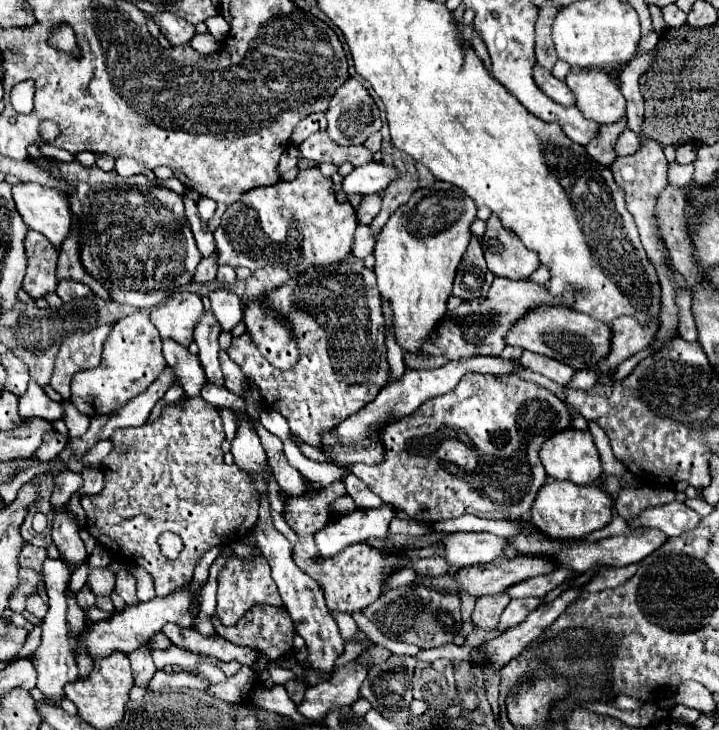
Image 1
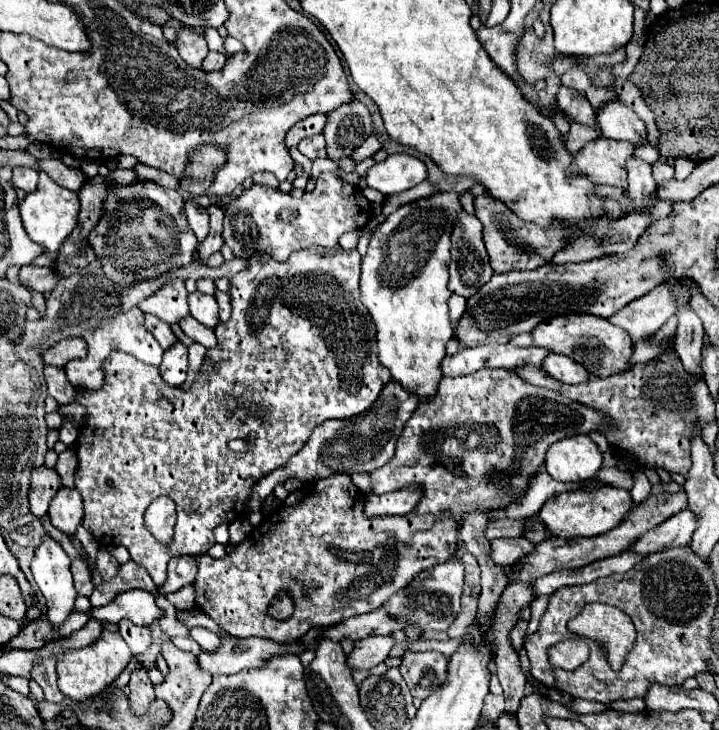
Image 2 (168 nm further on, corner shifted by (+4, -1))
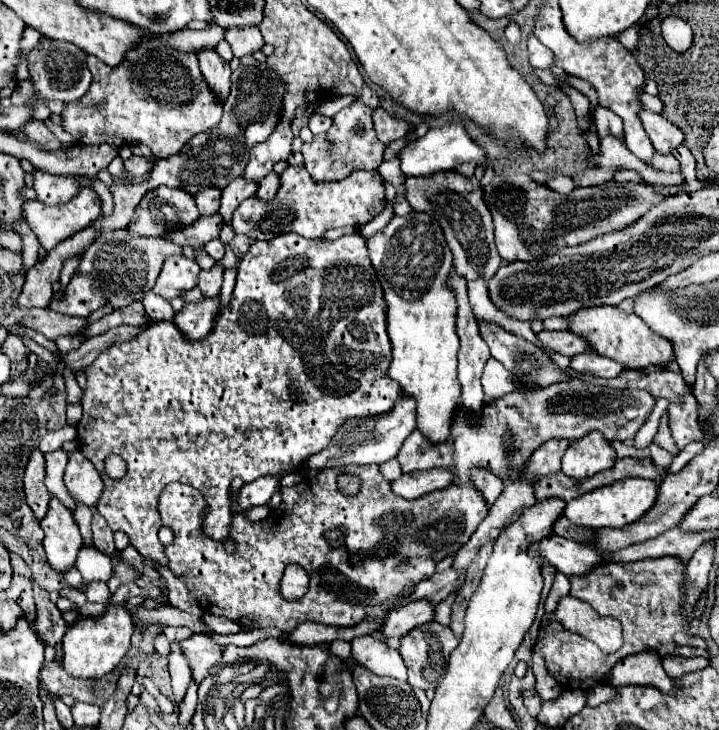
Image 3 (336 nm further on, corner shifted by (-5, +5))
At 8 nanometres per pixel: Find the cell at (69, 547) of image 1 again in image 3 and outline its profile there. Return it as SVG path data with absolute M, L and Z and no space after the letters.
M75 449L69 453L69 463L65 467L65 485L75 501L83 501L87 507L93 507L101 497L103 479L93 467L93 463Z

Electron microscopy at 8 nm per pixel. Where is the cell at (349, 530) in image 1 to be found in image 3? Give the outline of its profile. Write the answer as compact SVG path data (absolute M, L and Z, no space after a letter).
M437 467L429 471L405 473L401 479L393 481L393 491L403 499L417 499L431 491L445 489L451 483L453 483L453 473L445 467Z

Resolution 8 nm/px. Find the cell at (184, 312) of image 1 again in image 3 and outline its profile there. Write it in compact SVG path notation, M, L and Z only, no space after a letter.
M171 255L163 263L157 283L153 285L153 293L171 301L173 297L179 297L181 291L193 289L197 285L199 271L201 267L193 259L185 255Z

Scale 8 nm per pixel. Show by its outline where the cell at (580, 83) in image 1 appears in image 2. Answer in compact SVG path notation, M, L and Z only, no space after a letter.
M618 99L602 103L596 109L596 123L600 127L600 133L608 139L626 139L638 143L646 137L644 123Z

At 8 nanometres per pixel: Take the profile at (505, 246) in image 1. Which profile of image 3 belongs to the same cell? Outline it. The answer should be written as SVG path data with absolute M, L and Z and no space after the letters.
M497 175L495 181L483 187L483 199L493 215L497 251L507 263L513 263L541 261L557 253L559 247L579 245L603 233L623 229L625 225L637 221L637 217L643 217L653 203L663 201L665 197L655 193L649 185L623 185L615 181L593 187L575 187L571 195L561 195L535 183L529 175L523 179L521 187L519 181Z

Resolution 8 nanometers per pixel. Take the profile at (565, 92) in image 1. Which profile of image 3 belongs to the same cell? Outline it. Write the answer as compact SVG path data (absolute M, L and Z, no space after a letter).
M597 105L597 109L595 109L595 121L597 121L597 133L599 133L599 137L613 135L613 137L623 139L623 121L613 111Z

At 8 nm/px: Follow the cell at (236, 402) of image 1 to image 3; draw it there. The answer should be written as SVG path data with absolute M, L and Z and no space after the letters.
M219 295L203 297L199 303L185 303L185 307L179 313L175 313L173 321L185 333L185 337L189 337L189 341L201 339L213 327L213 319L219 313L219 305L221 305Z

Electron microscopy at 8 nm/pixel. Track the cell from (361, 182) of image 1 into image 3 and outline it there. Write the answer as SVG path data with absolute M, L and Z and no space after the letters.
M451 123L451 125L443 125L437 129L429 129L429 133L421 139L417 139L415 143L407 145L401 153L401 169L407 177L419 177L419 175L433 175L441 169L455 169L457 165L465 163L465 161L475 161L475 163L485 163L487 161L487 153L483 151L481 145L477 145L471 135L465 131L465 127L461 123Z

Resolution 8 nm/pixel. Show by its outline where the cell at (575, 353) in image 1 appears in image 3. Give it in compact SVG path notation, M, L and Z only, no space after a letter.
M593 307L593 309L579 309L569 317L569 331L585 335L591 347L601 353L603 357L621 361L627 369L645 369L647 365L667 365L675 359L673 347L667 337L653 333L635 313L627 313L619 307Z

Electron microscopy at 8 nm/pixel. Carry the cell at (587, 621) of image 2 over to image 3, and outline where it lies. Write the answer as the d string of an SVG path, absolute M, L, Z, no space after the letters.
M641 651L639 655L631 655L621 659L607 677L607 685L623 687L623 685L651 685L657 689L673 691L673 679L661 667L661 659L655 651Z

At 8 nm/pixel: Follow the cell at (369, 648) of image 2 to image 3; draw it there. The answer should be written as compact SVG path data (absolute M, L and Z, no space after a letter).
M415 599L399 609L393 609L393 613L389 613L389 621L385 621L381 631L387 637L403 637L403 633L413 629L415 625L425 625L433 619L435 619L435 607L431 605L431 601Z

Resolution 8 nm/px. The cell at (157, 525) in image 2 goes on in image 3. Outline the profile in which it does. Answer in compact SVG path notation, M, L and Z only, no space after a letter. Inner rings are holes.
M347 465L343 471L361 477L363 485L355 497L347 497L337 491L337 475L341 469L321 469L317 477L307 479L305 483L279 487L281 505L271 511L267 519L247 525L245 515L233 515L227 535L227 539L235 541L233 553L225 551L223 541L211 539L203 533L203 515L207 507L205 497L197 489L183 483L167 485L159 497L163 525L175 533L175 541L165 547L165 557L169 561L167 567L185 583L203 613L233 619L243 627L279 627L283 631L293 631L303 621L353 627L363 619L375 619L377 625L383 625L395 603L403 601L419 581L431 577L435 573L435 565L443 557L455 555L469 541L477 525L489 513L489 505L473 483L449 485L419 499L407 501L391 491L391 481L381 475L379 465ZM289 563L301 565L309 575L309 591L295 601L287 601L279 593L279 583Z

